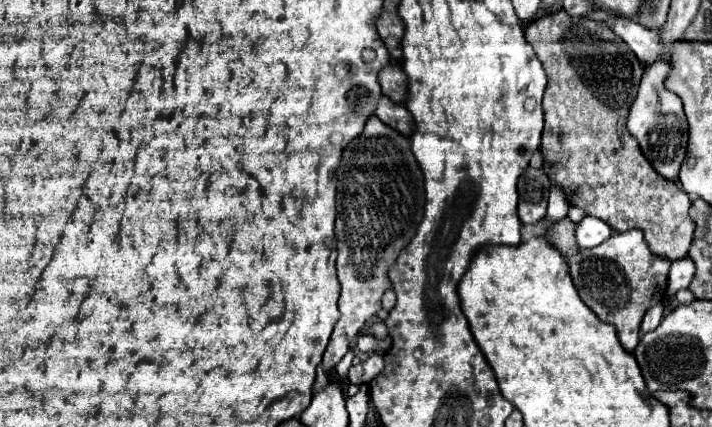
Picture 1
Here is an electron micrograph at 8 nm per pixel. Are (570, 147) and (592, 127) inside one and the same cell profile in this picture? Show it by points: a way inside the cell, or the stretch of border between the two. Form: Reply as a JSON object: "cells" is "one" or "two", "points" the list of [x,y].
{"cells":"one","points":[[583,141]]}

